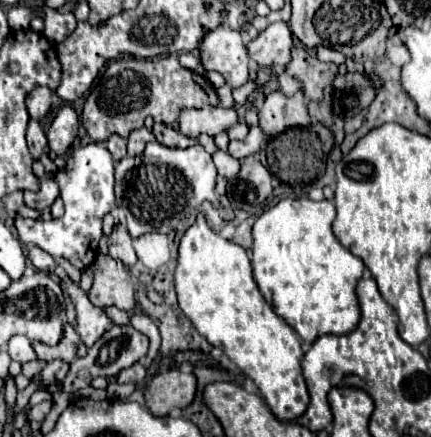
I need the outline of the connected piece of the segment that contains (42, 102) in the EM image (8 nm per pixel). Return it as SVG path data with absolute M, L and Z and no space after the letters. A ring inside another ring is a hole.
M42 85L34 87L28 93L26 107L28 107L28 113L30 113L32 119L38 121L38 119L42 119L48 113L48 109L50 109L50 95L52 95L52 91L48 87L42 87Z

